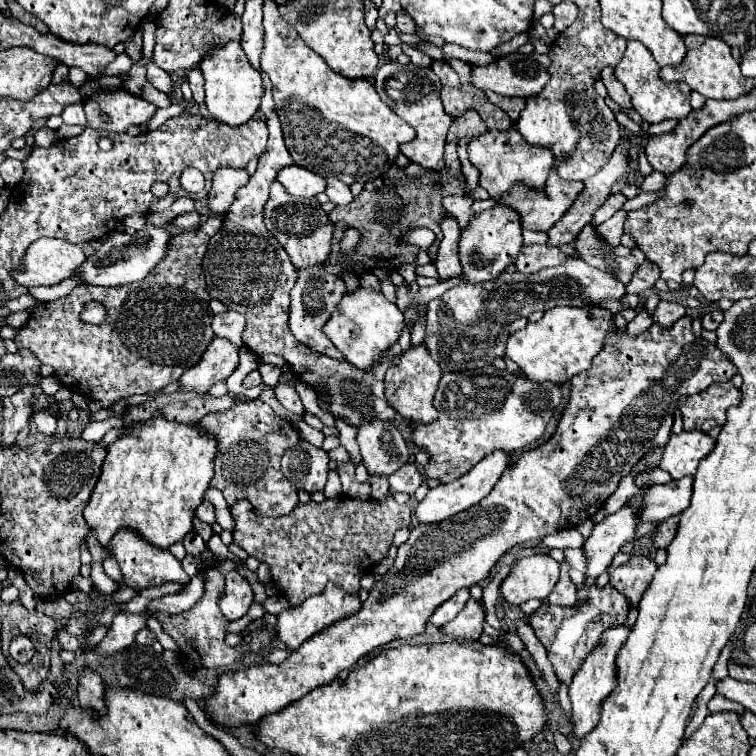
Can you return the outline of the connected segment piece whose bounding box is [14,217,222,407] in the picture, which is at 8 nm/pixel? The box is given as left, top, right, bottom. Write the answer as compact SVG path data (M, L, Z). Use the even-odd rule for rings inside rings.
M210 217L198 229L178 233L176 239L172 239L172 251L168 251L166 259L156 265L156 271L152 271L148 279L142 279L140 283L124 287L96 287L82 283L64 299L40 303L22 327L20 335L14 339L16 345L32 349L44 365L50 365L60 385L70 391L78 391L92 401L100 401L102 407L110 407L122 397L158 391L178 381L188 367L194 367L200 361L214 337L210 327L214 315L210 311L210 295L202 277L202 259L210 237L220 229L220 225L222 217ZM90 301L98 301L106 309L106 319L100 325L90 325L80 319L80 311Z

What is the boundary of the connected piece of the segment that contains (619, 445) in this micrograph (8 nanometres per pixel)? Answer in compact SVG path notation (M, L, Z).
M690 317L678 319L672 329L664 329L654 323L636 339L628 337L626 333L612 333L612 339L608 339L604 351L596 355L592 367L572 379L572 395L558 429L548 443L526 451L518 461L514 461L502 473L494 489L476 507L470 507L452 519L444 519L444 523L418 523L412 529L410 539L398 547L398 557L394 559L392 567L370 589L370 597L362 603L356 617L352 615L340 623L334 623L328 627L328 631L320 631L320 635L308 639L300 651L290 653L282 665L252 665L224 673L214 695L206 699L210 719L220 727L238 727L244 723L254 725L264 715L288 707L312 689L332 683L342 671L350 669L376 647L424 633L430 615L446 599L464 587L484 581L498 559L512 547L530 539L542 539L558 529L576 527L578 523L590 519L604 505L608 495L612 495L620 477L630 473L632 465L636 465L642 455L656 445L664 447L672 431L674 407L680 397L700 393L710 383L728 381L732 375L736 375L736 369L732 369L732 363L722 355L722 351L716 345L692 335Z

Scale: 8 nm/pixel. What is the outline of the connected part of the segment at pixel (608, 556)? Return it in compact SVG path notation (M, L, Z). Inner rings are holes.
M642 485L640 493L630 497L622 509L606 515L602 523L596 523L592 535L584 543L584 555L588 559L586 577L598 577L612 563L612 557L628 541L636 539L636 527L640 525L640 509L644 495L652 485Z

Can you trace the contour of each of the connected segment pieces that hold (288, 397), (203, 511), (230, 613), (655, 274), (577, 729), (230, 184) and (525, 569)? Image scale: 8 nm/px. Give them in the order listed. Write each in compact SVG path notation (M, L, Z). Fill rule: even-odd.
M278 383L278 385L276 385L276 389L274 389L274 393L276 393L276 399L278 399L278 401L288 409L288 411L296 413L298 417L304 417L306 409L304 409L304 405L302 405L302 401L300 401L298 393L294 391L294 387Z
M204 501L198 509L196 509L196 517L200 519L200 521L204 521L204 523L208 523L208 525L214 525L214 507L208 503L208 501Z
M230 571L226 575L226 587L224 597L220 599L220 609L226 615L228 621L236 621L244 617L254 603L254 591L246 577L242 577L238 571Z
M644 261L644 263L636 269L632 281L626 285L626 287L628 287L628 293L636 293L636 295L638 295L638 293L642 293L642 291L646 291L646 289L652 289L658 279L660 279L660 269L658 269L654 263Z
M612 625L602 633L600 643L594 647L594 651L586 657L582 667L576 671L572 685L570 685L570 699L572 699L572 731L578 739L582 739L588 731L596 727L600 721L600 709L602 703L608 699L608 695L616 689L616 653L620 645L626 641L630 635L630 627L622 625Z
M220 167L214 173L212 189L208 193L208 205L214 213L226 213L232 205L236 191L244 187L250 179L250 173L246 169L234 169L234 167Z
M548 553L520 559L502 581L500 591L508 603L522 605L528 599L546 599L560 575L560 563Z

